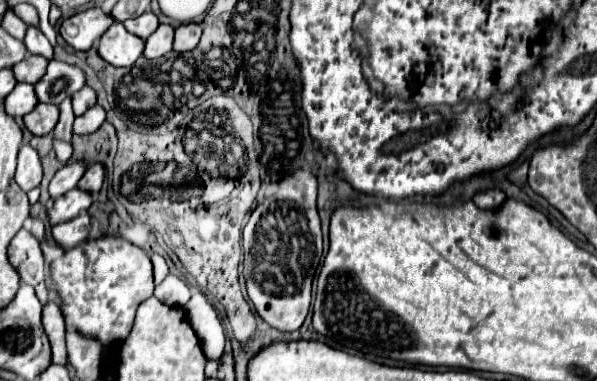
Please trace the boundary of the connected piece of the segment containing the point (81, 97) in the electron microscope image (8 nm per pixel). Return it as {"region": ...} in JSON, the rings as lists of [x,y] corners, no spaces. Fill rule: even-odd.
{"region":[[[85,86],[85,88],[81,88],[79,92],[75,92],[75,96],[73,96],[73,110],[75,110],[75,114],[79,116],[79,114],[83,114],[85,110],[89,110],[91,106],[95,106],[95,102],[97,102],[95,90],[89,88],[89,86]]]}

